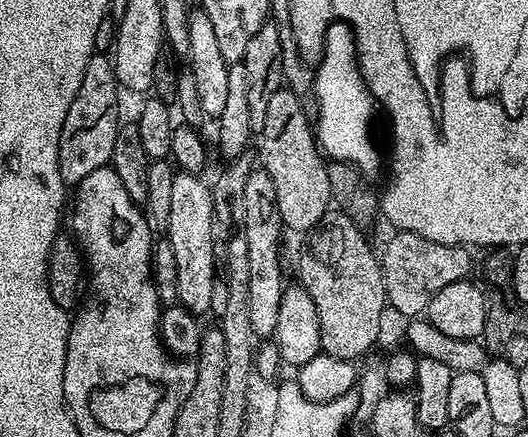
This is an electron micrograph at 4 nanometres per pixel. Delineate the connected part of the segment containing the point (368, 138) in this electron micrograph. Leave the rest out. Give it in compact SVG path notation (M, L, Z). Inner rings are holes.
M343 20L332 21L326 28L322 54L315 66L314 93L319 112L316 141L323 154L332 161L351 163L364 176L377 173L381 154L373 132L375 104L360 72L355 32Z

